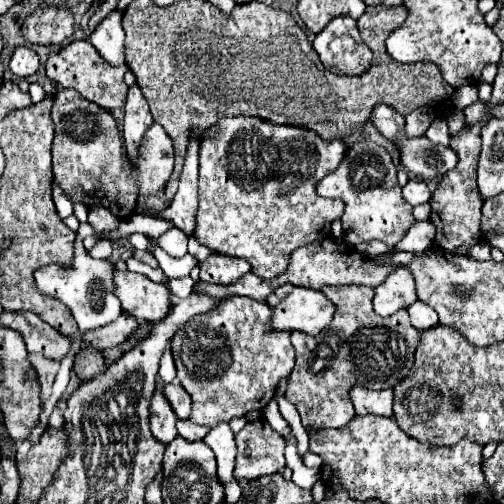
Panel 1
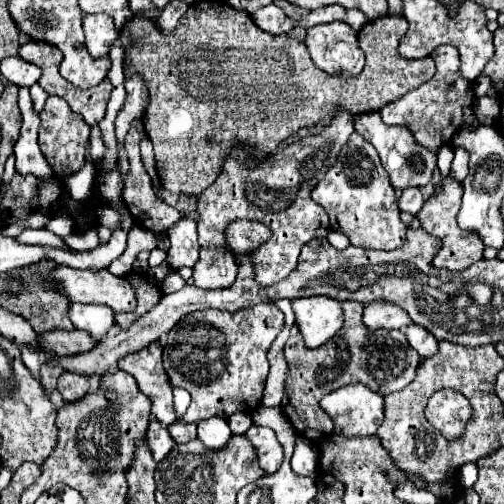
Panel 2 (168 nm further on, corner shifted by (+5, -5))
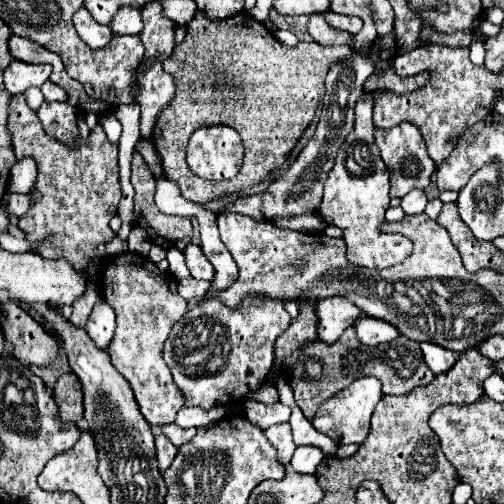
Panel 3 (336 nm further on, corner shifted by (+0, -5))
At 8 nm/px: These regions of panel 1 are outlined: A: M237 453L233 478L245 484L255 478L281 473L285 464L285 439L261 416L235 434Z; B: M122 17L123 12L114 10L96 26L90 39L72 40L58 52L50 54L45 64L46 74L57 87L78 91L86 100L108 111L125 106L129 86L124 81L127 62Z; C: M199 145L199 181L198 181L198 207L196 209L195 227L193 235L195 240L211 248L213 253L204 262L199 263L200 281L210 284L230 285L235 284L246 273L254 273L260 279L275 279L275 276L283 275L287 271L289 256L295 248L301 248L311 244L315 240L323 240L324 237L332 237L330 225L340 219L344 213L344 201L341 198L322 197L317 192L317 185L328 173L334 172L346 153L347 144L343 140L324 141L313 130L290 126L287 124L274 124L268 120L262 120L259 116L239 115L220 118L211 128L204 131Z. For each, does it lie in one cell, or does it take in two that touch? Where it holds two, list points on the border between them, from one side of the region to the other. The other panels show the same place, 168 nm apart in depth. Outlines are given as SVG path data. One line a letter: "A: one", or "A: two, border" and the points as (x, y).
A: one
B: two, border (89, 39), (88, 41), (109, 63), (114, 66), (126, 66)
C: two, border (213, 253), (241, 257), (247, 261), (251, 272)

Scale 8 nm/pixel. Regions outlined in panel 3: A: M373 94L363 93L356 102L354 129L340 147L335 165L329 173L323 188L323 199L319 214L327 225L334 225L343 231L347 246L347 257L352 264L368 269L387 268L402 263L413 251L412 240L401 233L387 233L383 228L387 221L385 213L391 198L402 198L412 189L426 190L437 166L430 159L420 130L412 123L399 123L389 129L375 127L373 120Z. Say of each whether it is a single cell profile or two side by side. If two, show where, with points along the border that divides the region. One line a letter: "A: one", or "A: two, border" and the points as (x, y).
A: two, border (375, 127), (372, 134), (375, 145), (389, 174), (390, 198)

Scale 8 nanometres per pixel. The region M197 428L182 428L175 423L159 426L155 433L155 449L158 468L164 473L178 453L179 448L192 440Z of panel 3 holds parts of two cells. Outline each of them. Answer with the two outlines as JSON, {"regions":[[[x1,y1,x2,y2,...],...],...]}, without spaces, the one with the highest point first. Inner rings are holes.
{"regions":[[[175,423,166,424,157,428,157,431,162,432,164,436,168,437,168,440,178,448,192,440,197,430,198,429,194,427,182,428,175,425]],[[156,431,155,449,157,453,156,458,158,468,164,473,164,470,168,469,170,464,172,464,172,461,175,460,179,448,175,447,162,432]]]}

